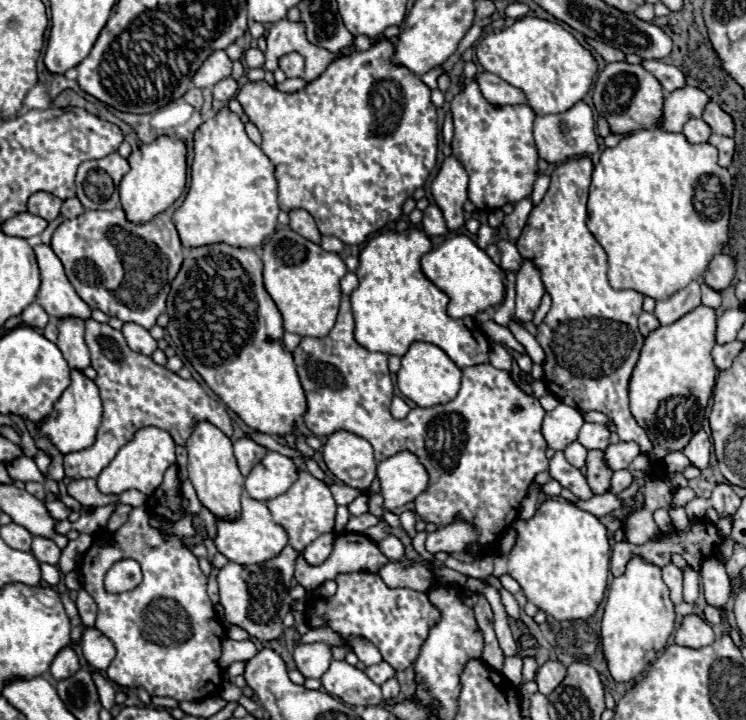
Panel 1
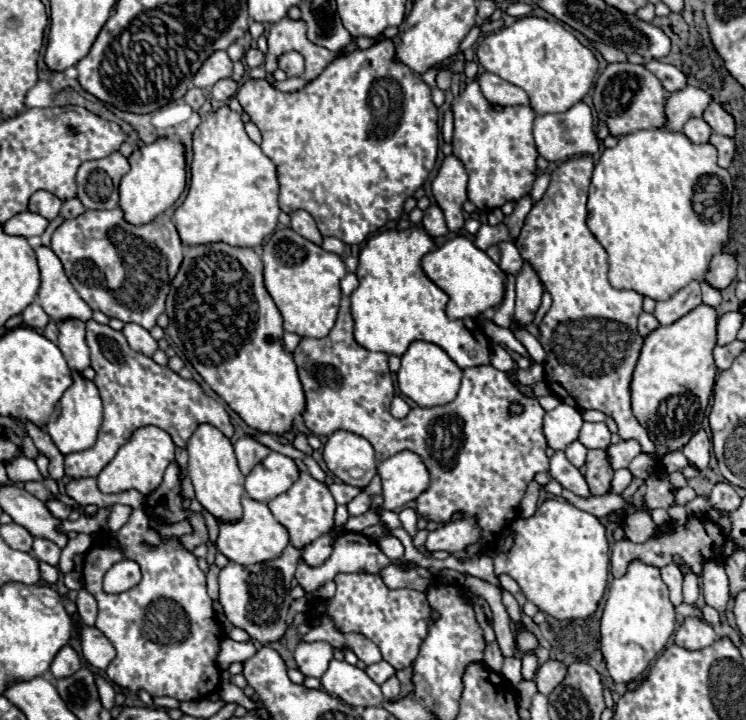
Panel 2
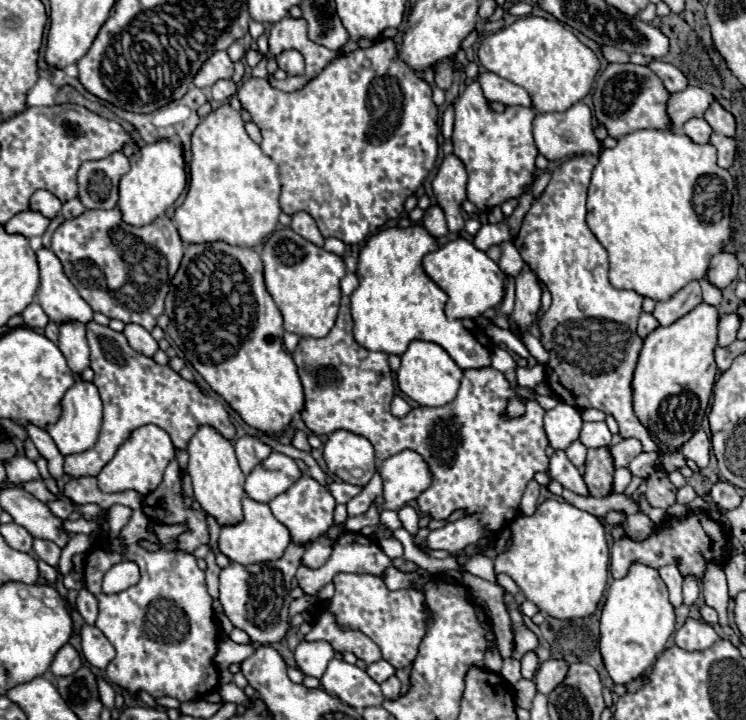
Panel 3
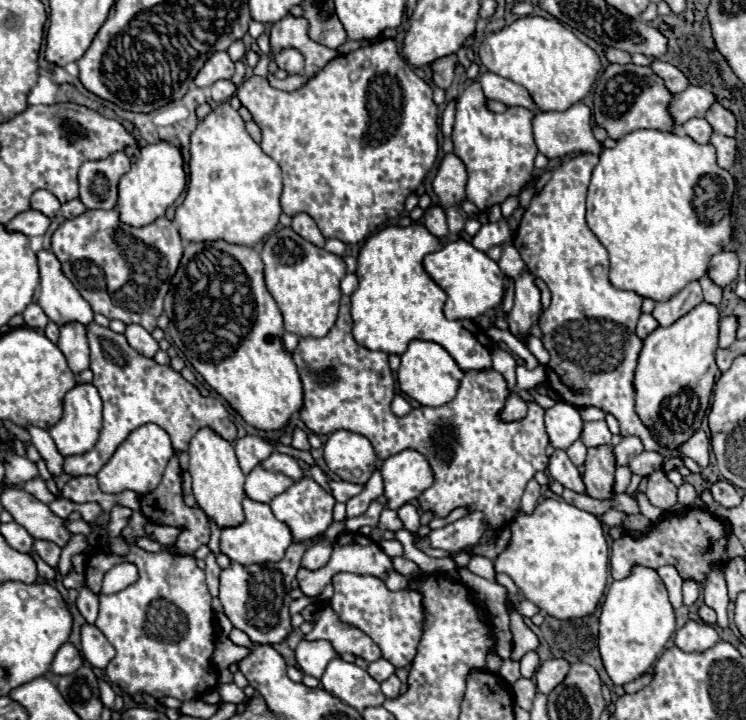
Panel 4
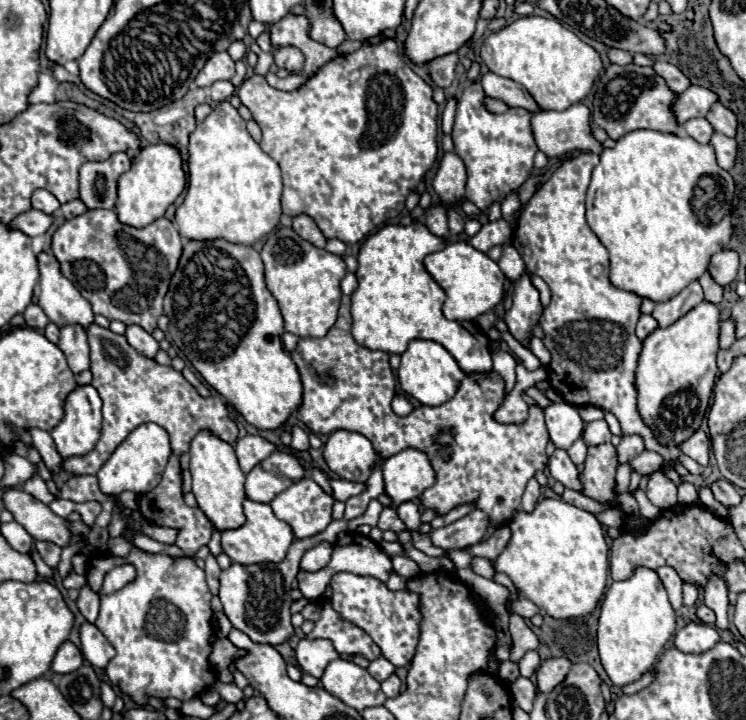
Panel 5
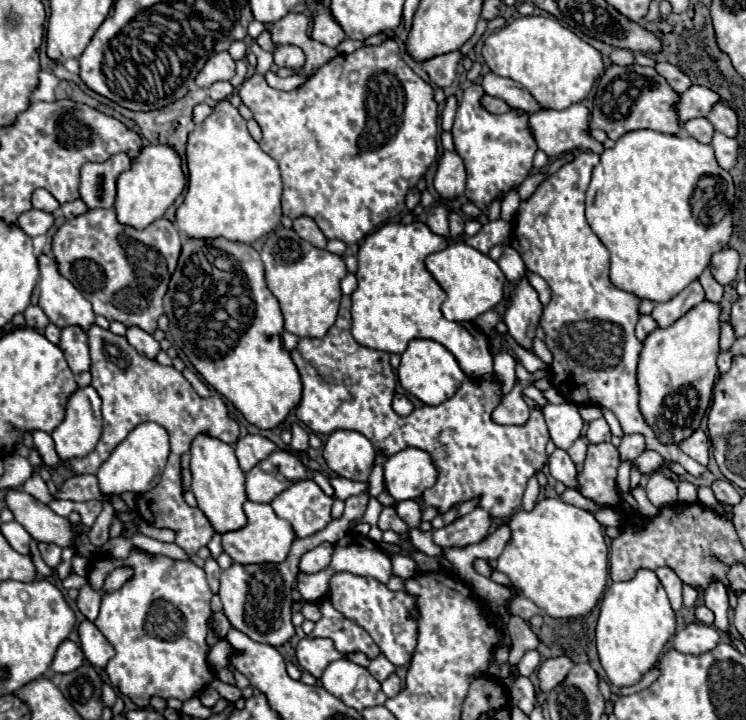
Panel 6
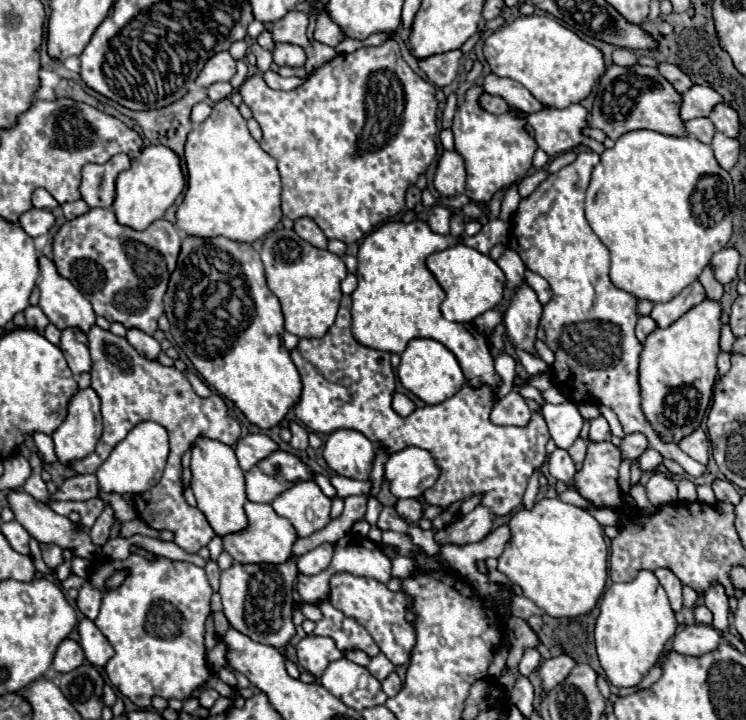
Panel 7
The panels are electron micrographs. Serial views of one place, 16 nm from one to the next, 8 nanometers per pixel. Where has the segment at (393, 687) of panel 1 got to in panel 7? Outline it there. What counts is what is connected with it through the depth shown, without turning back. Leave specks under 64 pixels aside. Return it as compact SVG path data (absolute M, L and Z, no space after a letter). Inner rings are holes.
M392 672L392 674L382 682L382 690L386 692L386 696L396 696L396 694L400 692L400 688L402 688L402 682L400 682L400 678L398 678L396 672Z

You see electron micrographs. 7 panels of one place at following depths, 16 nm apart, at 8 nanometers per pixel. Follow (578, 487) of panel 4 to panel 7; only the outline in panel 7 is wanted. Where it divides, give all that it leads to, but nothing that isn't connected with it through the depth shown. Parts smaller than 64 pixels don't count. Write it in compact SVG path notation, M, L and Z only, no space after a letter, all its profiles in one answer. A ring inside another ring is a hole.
M556 448L550 456L548 456L548 468L550 468L550 474L568 484L568 486L574 486L574 476L576 476L576 466L572 462L572 458L568 456L566 450L562 448Z

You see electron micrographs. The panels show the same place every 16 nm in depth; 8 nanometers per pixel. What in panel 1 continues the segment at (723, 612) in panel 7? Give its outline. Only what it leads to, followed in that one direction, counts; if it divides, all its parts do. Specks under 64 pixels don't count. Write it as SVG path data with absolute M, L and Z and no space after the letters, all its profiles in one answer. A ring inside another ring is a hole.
M706 558L700 570L700 578L702 578L702 588L704 588L704 596L706 602L710 606L722 608L728 598L730 598L730 578L726 574L724 564L718 558Z

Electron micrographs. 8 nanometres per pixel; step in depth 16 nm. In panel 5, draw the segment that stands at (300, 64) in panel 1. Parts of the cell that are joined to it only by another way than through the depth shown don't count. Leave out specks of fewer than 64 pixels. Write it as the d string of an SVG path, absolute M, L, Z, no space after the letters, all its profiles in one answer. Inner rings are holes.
M280 48L278 52L274 52L274 62L278 64L278 68L286 68L290 74L304 72L304 56L298 48Z

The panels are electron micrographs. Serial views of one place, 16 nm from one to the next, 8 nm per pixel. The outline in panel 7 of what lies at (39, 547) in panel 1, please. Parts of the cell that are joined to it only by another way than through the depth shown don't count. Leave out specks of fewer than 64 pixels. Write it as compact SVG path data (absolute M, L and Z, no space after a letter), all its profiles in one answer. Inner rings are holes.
M42 544L42 552L44 552L44 562L50 570L56 570L58 564L62 564L62 548L56 544Z

